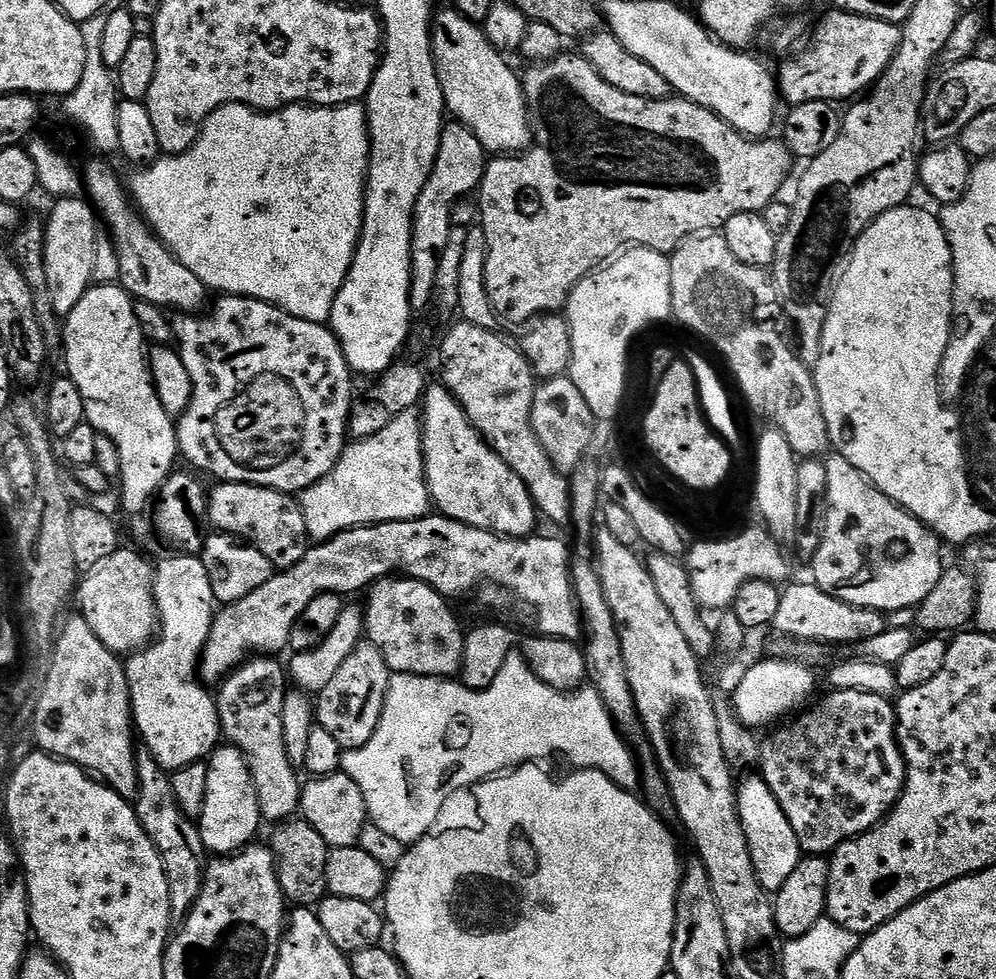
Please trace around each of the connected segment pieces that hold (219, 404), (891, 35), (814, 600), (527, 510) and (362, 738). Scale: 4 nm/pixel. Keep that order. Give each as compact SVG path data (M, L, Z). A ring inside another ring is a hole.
M221 295L217 300L220 301L216 305L214 305L215 303L211 305L211 308L213 307L212 316L208 316L209 314L180 314L175 317L172 326L172 335L192 383L190 406L186 406L186 410L178 417L176 424L179 455L183 459L185 456L193 464L193 466L191 465L193 469L201 468L201 470L196 470L201 473L209 472L210 475L217 476L215 479L220 482L253 484L263 488L276 488L279 492L299 494L314 482L321 480L326 474L330 474L330 470L334 470L338 458L344 453L348 436L348 417L352 414L354 399L352 367L342 354L340 339L332 333L328 324L315 324L306 322L302 318L294 318L283 312L281 308L276 308L261 300L251 300L249 296Z
M831 11L821 18L808 49L786 61L780 68L780 76L778 72L778 92L785 105L815 100L851 101L875 85L898 50L901 25L853 12Z
M814 582L807 583L789 583L781 591L778 614L774 614L774 622L770 625L771 631L780 632L776 634L796 642L811 642L825 646L833 646L832 644L858 646L863 640L878 638L878 634L882 634L890 626L889 621L884 621L887 620L885 613L850 606L826 594Z
M429 383L422 397L422 427L424 429L424 480L435 511L441 516L474 526L478 530L497 532L499 536L531 536L538 521L536 505L522 478L485 442L483 436L466 418L462 406L443 383Z
M362 642L353 650L350 658L342 662L334 679L319 692L314 704L315 723L330 730L341 750L366 746L366 742L374 738L374 730L378 730L389 679L390 669L386 658L382 658L382 650L371 642Z

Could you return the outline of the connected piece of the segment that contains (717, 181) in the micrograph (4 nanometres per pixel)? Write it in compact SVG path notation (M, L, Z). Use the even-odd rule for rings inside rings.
M561 54L558 58L547 60L545 64L531 65L527 70L528 73L523 73L522 83L524 86L524 100L528 104L528 119L534 129L532 133L532 142L530 147L519 154L500 154L495 158L489 159L484 166L484 177L480 179L480 186L478 189L478 197L480 196L480 220L478 220L479 227L484 230L484 247L486 249L484 254L484 289L488 295L488 300L492 303L492 310L496 313L501 321L513 320L516 324L527 325L529 322L535 321L537 318L547 316L549 314L556 314L561 311L568 303L568 296L574 290L574 286L578 286L578 282L582 278L586 278L591 272L597 271L601 266L607 265L621 250L627 249L629 246L639 246L642 248L649 248L655 252L662 252L671 254L689 238L695 238L701 234L712 234L717 230L723 229L726 222L730 222L730 218L734 218L734 214L746 214L747 212L763 213L767 204L772 203L781 195L780 187L788 180L788 171L794 165L794 157L792 151L786 147L783 139L776 138L760 138L753 142L749 137L742 136L735 132L733 128L722 118L718 118L710 110L706 110L702 106L698 106L694 102L685 100L683 98L669 98L666 100L651 100L650 98L638 98L634 94L622 94L622 90L614 90L614 86L610 86L610 82L606 82L601 78L600 72L594 70L594 66L590 66L590 62L584 59L583 55L576 54L576 56L568 56L569 54Z

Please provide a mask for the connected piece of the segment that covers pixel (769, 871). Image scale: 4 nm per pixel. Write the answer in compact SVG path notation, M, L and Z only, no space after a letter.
M753 774L749 780L739 781L736 809L742 822L742 830L748 839L750 858L754 862L758 882L769 894L780 892L802 855L794 826L790 826L786 814L778 806L778 798L774 798L770 786L759 774Z

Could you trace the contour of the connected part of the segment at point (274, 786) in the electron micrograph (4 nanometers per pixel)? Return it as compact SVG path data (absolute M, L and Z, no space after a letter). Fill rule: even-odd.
M264 654L245 660L224 677L215 698L223 739L237 748L248 763L261 817L283 822L300 812L302 779L290 762L290 754L286 754L286 738L282 738L282 706L290 691L290 677L285 665L276 660Z

